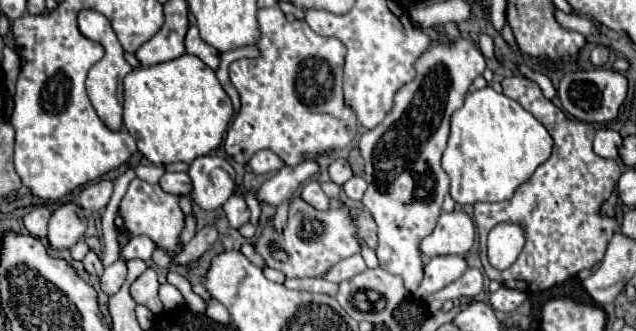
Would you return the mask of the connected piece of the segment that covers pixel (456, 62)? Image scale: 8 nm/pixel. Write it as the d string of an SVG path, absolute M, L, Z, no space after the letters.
M466 38L448 44L436 40L416 60L414 68L414 80L406 82L394 94L394 106L386 118L360 136L364 180L368 182L362 204L378 224L376 254L380 268L398 274L410 294L422 282L418 246L432 234L450 186L450 178L440 166L450 136L450 116L464 104L466 92L474 78L482 76L486 60L478 46Z

